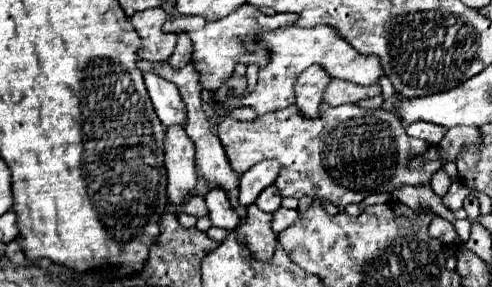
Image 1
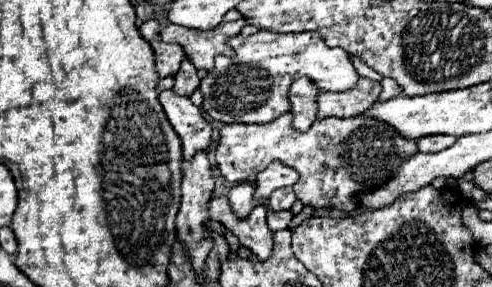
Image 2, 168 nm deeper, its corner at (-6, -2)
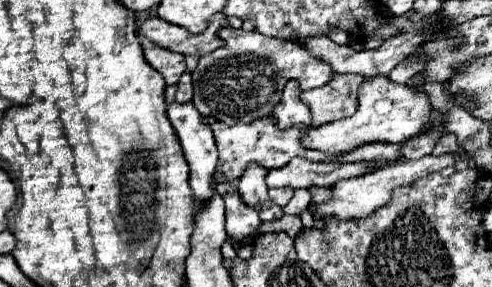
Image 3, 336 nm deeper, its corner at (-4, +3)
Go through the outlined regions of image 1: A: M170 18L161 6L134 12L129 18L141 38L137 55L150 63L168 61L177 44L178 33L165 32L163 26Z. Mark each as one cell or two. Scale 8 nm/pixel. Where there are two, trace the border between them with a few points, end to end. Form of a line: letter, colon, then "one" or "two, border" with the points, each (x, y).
A: one

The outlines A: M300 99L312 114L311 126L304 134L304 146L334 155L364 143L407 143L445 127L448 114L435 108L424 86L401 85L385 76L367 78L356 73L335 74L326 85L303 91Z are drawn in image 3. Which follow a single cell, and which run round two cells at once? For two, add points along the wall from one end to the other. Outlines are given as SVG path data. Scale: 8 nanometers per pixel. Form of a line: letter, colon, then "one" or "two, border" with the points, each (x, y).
A: two, border (366, 77), (359, 87), (357, 108), (352, 114), (331, 120), (319, 126), (311, 126)

